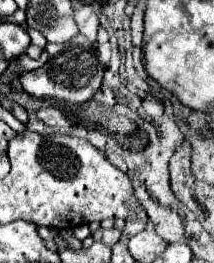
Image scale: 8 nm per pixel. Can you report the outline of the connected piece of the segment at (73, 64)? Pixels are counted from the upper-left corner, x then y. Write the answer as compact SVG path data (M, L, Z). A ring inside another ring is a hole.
M78 36L64 44L46 44L46 52L50 54L50 58L42 68L22 74L22 88L36 98L56 98L72 104L90 100L100 88L102 74L106 70L106 66L98 58L98 50L84 36Z

